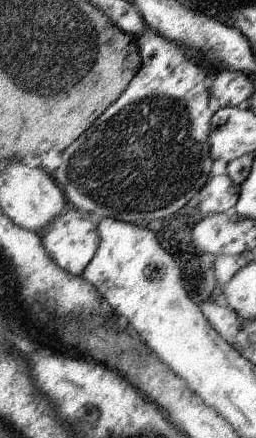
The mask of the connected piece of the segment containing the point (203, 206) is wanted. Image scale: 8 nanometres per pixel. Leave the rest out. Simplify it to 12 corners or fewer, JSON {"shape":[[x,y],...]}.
{"shape":[[212,176],[197,195],[200,215],[231,209],[240,186]]}

